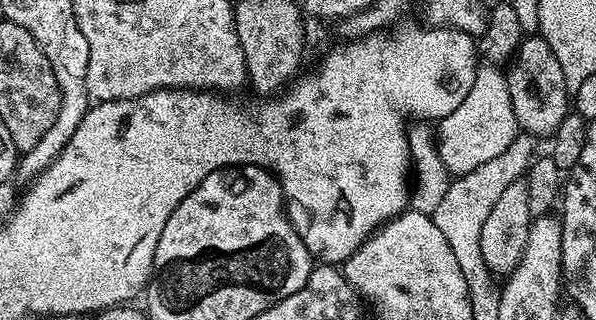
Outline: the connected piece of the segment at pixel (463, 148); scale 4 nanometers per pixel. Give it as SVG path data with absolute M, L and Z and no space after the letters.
M484 62L476 66L473 89L469 89L465 101L437 123L437 142L442 161L452 176L473 173L477 165L493 161L509 149L515 140L517 124L513 113L513 101L509 101L509 85L506 74L496 64Z

